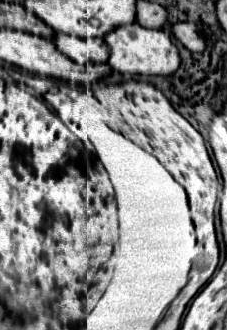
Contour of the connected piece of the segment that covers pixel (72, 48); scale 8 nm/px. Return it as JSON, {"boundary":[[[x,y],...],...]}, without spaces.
{"boundary":[[[55,33],[53,45],[69,59],[73,59],[79,65],[85,65],[89,61],[93,63],[105,63],[107,61],[107,45],[103,39],[81,39],[75,35]]]}

